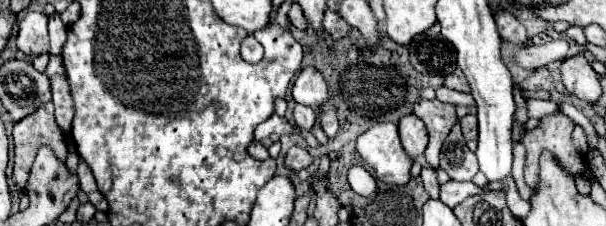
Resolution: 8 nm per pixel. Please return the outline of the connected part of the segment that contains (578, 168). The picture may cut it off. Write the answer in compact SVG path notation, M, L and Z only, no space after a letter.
M556 112L556 114L548 114L544 118L540 118L540 124L532 130L532 132L526 132L524 138L522 138L522 144L526 148L526 164L524 164L524 180L530 188L538 188L540 180L538 180L538 172L540 172L540 156L542 152L550 152L554 156L554 160L572 176L588 176L588 162L584 162L584 156L578 152L578 148L574 146L572 142L572 130L574 130L574 122Z

